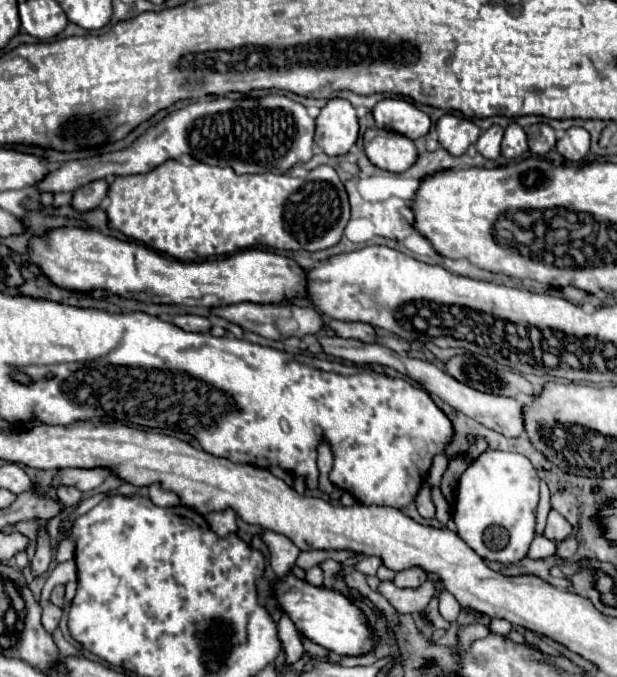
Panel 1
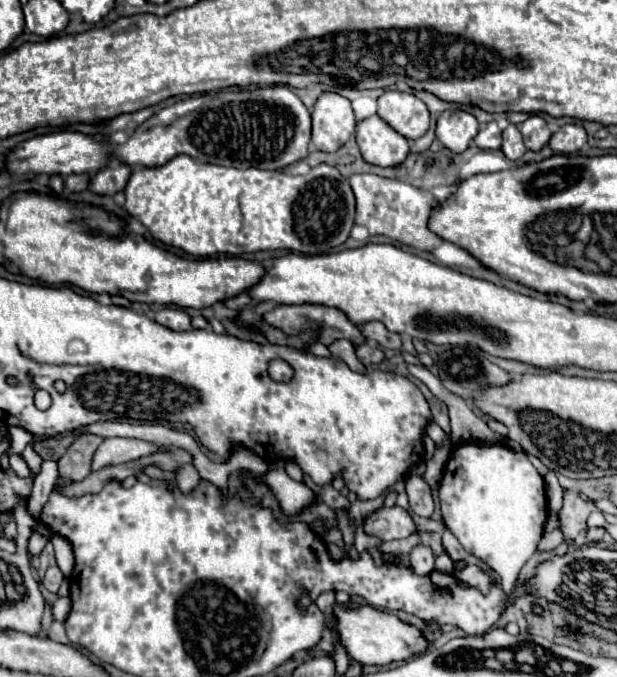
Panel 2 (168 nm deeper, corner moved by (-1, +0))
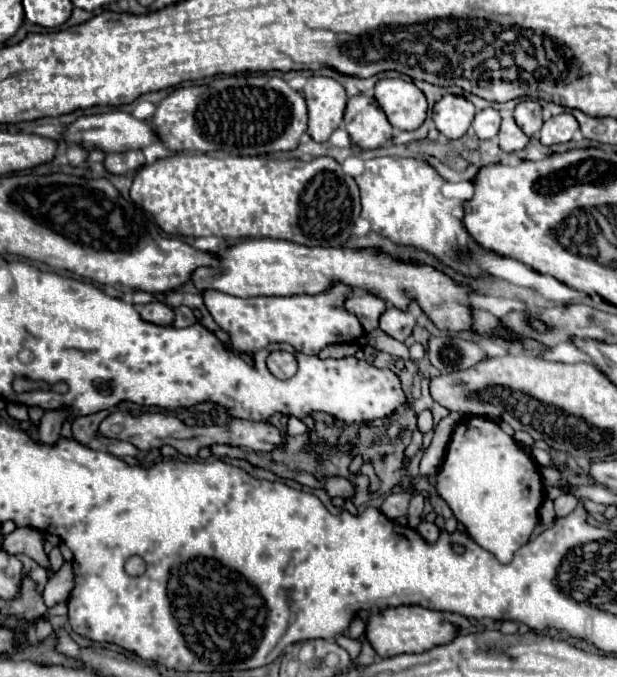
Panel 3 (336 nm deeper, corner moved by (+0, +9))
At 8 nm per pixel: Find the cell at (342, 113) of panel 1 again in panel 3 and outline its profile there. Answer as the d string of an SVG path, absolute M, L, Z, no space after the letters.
M310 76L302 94L308 104L308 134L316 142L326 142L342 124L348 96L342 84L328 76Z

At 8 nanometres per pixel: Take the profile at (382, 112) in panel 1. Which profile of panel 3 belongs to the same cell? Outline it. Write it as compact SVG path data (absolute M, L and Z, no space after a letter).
M382 78L376 82L376 102L398 130L416 130L426 118L426 96L414 82L402 78Z

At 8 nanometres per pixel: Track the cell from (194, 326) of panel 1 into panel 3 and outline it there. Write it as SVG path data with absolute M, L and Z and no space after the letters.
M152 302L152 304L144 304L138 308L140 316L150 322L150 324L158 324L158 326L170 326L174 322L174 312L170 306L162 304L162 302Z

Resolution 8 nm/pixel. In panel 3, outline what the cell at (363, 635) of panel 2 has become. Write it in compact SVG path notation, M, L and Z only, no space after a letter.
M396 606L372 614L366 626L366 636L380 658L390 658L398 654L420 654L434 646L450 644L458 636L458 628L446 620L442 612L422 606Z

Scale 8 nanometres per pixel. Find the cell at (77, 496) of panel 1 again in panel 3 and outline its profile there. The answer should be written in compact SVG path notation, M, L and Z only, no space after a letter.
M108 410L96 412L96 414L88 414L88 416L76 416L72 418L72 432L74 432L74 440L78 440L80 444L88 444L96 438L98 426L100 422L108 416Z

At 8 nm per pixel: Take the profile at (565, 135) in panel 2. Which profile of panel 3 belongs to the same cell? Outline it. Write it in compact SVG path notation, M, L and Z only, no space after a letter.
M570 112L552 116L550 120L544 122L544 126L538 132L538 140L544 146L552 146L552 144L564 144L572 138L572 134L578 130L578 122Z

